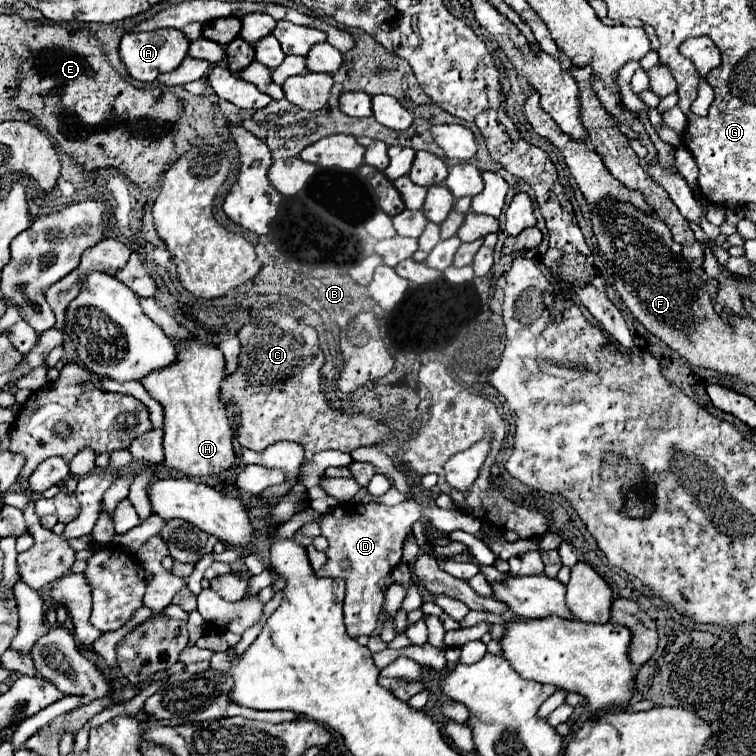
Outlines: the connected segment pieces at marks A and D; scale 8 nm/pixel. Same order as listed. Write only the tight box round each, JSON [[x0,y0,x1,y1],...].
[[120,28,188,82],[314,498,482,638]]

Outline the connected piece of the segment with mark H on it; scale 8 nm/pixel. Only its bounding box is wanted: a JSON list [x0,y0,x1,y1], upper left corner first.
[140,336,234,476]

